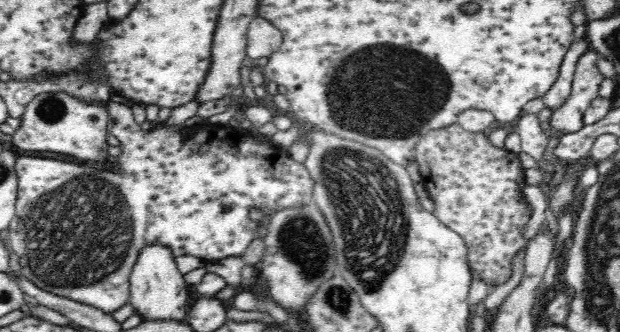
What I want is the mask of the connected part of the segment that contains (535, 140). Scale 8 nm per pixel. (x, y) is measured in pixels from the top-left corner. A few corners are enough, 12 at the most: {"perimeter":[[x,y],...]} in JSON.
{"perimeter":[[523,112],[514,126],[521,151],[535,159],[548,145],[535,113]]}

